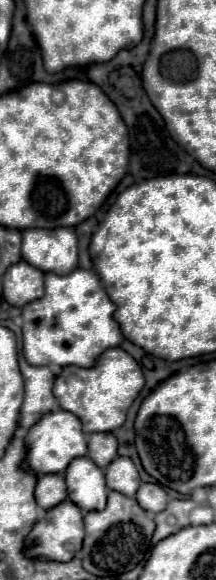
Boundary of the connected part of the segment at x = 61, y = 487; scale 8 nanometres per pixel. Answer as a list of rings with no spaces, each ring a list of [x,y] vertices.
[[[43,474],[37,478],[35,486],[35,500],[43,510],[49,510],[63,502],[65,494],[65,480],[61,474]]]

